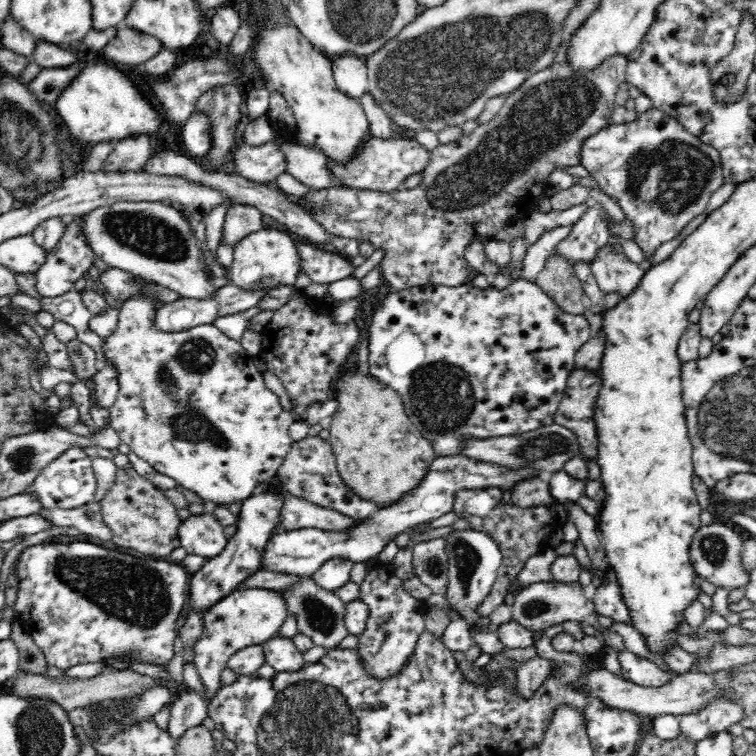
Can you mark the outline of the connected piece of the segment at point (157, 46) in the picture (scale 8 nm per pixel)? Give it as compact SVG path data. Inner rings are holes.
M121 25L112 34L102 53L121 68L142 64L163 48L155 36L130 27Z

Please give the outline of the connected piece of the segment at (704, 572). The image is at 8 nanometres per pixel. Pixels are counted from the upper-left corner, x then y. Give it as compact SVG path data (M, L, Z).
M717 522L698 528L698 532L694 534L690 542L688 553L694 565L694 571L699 577L712 582L718 588L720 586L729 588L734 591L735 595L738 595L750 582L750 571L746 571L742 563L742 546L744 546L744 538L740 529Z

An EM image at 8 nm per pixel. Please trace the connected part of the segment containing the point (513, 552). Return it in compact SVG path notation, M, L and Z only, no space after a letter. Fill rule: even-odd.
M461 491L454 495L454 508L452 511L457 515L457 519L465 518L470 522L470 529L488 533L498 543L498 547L502 551L502 566L499 568L498 580L492 585L491 593L477 606L476 612L480 617L490 616L494 610L505 603L505 596L512 588L513 582L516 580L517 574L522 570L524 563L533 554L542 550L542 546L546 546L546 538L552 530L554 530L554 518L550 506L533 506L522 508L520 506L510 506L510 512L514 512L516 516L516 524L512 524L512 518L508 520L508 524L502 524L500 520L490 520L488 514L486 516L472 516L472 513L464 511L464 498L468 498L468 491Z

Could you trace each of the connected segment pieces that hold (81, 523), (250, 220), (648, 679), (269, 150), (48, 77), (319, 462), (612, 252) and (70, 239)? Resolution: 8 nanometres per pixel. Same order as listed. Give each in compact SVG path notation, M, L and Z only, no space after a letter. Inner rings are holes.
M96 501L88 502L72 510L42 508L37 514L53 526L71 526L88 537L96 536L100 540L111 540L112 538L112 531L101 515L101 503Z
M232 205L224 218L220 243L224 241L233 247L243 236L262 230L262 220L264 214L255 206Z
M626 649L619 651L622 679L645 687L659 687L668 684L674 673L660 669L654 662Z
M276 141L262 145L240 144L232 156L233 171L254 182L274 181L286 173L286 155Z
M78 62L72 66L64 66L58 68L41 68L37 76L35 76L26 85L46 106L53 106L60 93L68 86L68 83L76 78L76 75L83 69L84 65L96 62Z
M318 435L294 442L278 469L277 476L280 483L284 483L284 490L292 496L304 498L321 507L331 508L354 520L368 518L379 509L374 501L362 499L342 481L340 472L336 468L332 445Z
M613 244L599 248L590 266L600 290L606 294L617 292L621 298L628 296L637 287L645 273L623 251L614 249Z
M74 217L66 223L65 231L56 246L47 252L44 264L41 264L40 268L36 270L34 274L36 290L46 298L54 298L54 296L62 296L67 292L74 291L74 283L80 277L87 277L88 270L94 261L94 251L90 249L88 237L84 235L84 221L82 221L82 217Z

